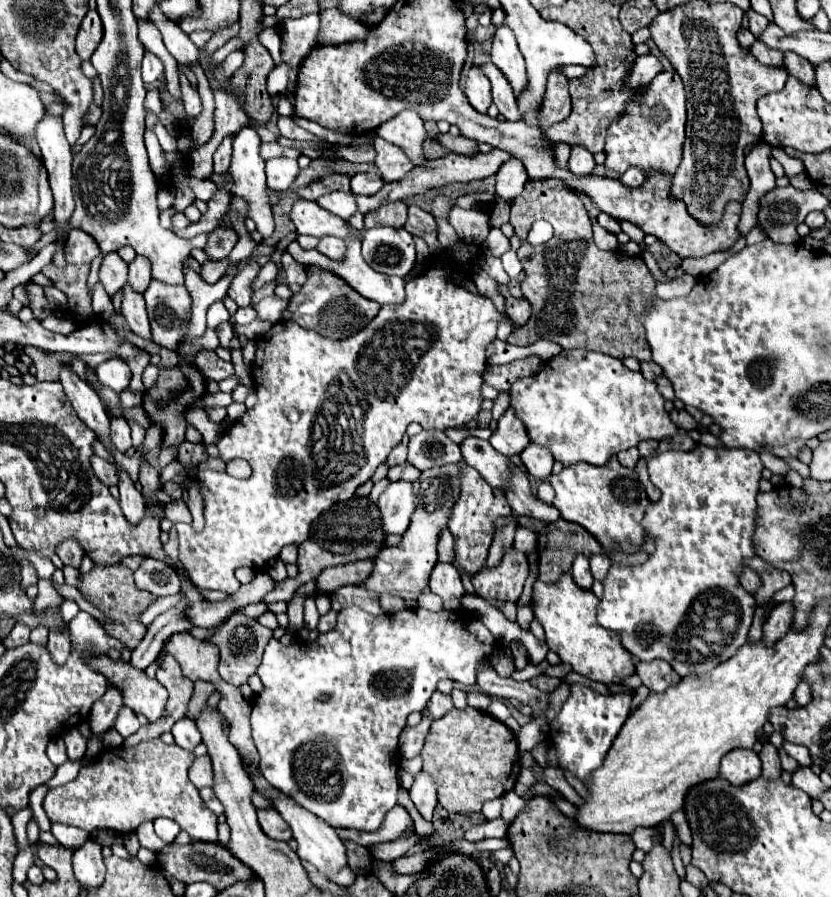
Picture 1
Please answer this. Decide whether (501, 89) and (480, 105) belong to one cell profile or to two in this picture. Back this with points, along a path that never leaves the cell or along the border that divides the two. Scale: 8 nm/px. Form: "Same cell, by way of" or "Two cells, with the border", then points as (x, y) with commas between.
Two cells, with the border (481, 66), (483, 67), (484, 74), (486, 74), (486, 76), (489, 78), (489, 81), (491, 82), (491, 95), (493, 98), (493, 102)

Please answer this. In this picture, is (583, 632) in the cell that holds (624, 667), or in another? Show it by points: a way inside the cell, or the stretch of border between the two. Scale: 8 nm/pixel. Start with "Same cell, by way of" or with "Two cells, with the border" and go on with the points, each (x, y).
Same cell, by way of (617, 647)

